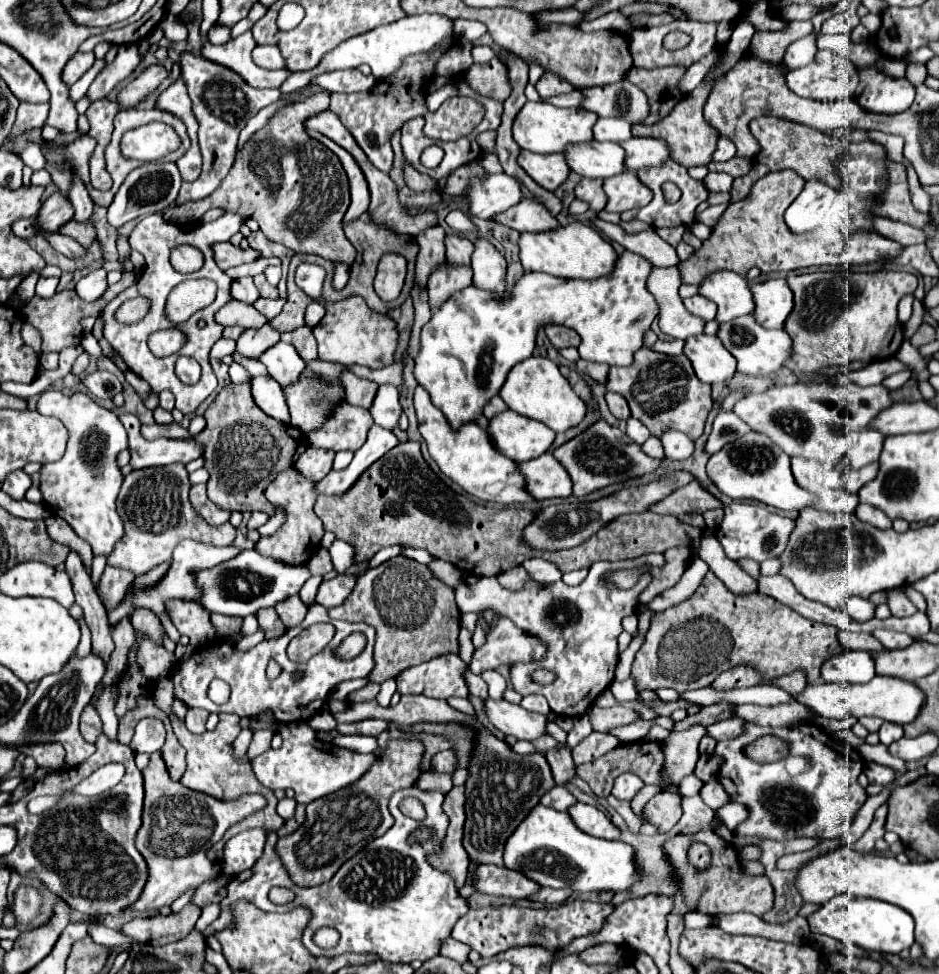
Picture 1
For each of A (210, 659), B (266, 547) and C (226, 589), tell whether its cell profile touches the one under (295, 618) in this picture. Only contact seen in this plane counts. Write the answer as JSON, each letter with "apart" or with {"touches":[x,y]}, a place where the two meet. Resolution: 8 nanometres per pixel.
{"A":{"touches":[301,621]},"B":"apart","C":{"touches":[285,599]}}

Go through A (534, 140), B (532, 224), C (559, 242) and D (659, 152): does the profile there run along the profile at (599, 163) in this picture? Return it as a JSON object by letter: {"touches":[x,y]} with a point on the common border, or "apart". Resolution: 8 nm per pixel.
{"A":{"touches":[576,144]},"B":"apart","C":"apart","D":{"touches":[625,156]}}

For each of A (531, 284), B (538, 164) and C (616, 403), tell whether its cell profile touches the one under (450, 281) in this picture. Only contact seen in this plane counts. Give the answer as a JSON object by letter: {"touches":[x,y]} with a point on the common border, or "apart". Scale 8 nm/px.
{"A":{"touches":[450,297]},"B":"apart","C":"apart"}

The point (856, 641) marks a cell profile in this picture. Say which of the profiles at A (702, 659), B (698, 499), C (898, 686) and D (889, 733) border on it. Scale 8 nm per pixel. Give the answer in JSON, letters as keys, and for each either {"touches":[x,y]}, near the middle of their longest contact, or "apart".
{"A":{"touches":[839,640]},"B":"apart","C":"apart","D":"apart"}

